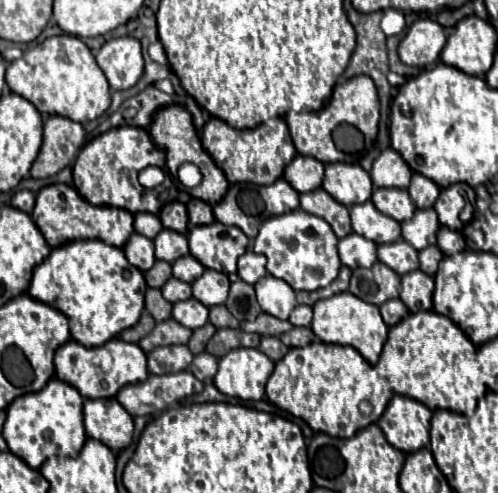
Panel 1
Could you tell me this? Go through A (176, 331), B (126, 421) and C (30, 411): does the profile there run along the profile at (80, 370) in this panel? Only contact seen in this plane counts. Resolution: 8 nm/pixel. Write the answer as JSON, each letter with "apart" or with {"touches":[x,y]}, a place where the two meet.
{"A":{"touches":[141,349]},"B":{"touches":[99,398]},"C":{"touches":[71,386]}}

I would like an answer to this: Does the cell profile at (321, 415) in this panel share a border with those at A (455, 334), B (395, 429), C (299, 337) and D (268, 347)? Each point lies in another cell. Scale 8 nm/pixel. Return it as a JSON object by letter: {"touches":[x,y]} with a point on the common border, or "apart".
{"A":{"touches":[385,378]},"B":{"touches":[385,408]},"C":{"touches":[303,346]},"D":{"touches":[283,355]}}

